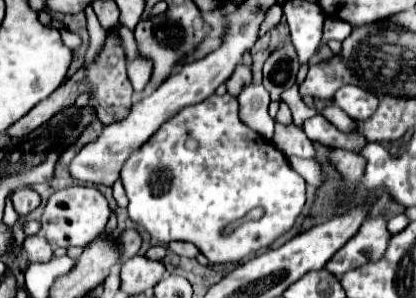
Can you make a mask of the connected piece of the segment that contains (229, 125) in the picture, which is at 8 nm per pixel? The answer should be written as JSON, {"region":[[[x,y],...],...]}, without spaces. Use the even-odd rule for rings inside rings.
{"region":[[[212,94],[210,98],[184,108],[178,116],[170,118],[149,141],[138,148],[138,152],[126,160],[120,178],[130,200],[128,214],[142,232],[160,242],[192,242],[212,264],[240,262],[258,250],[266,250],[278,236],[292,228],[306,202],[304,178],[290,168],[284,154],[278,152],[270,140],[242,124],[238,118],[238,102],[230,94]],[[254,208],[260,208],[262,216],[258,220],[244,220]],[[236,220],[242,220],[242,224],[230,236],[224,236],[222,228]]]}

